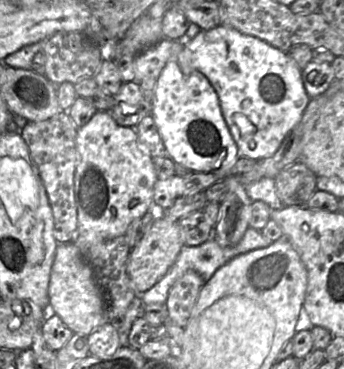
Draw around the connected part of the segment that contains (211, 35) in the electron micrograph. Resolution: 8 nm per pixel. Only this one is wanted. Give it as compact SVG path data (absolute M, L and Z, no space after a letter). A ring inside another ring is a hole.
M224 25L201 30L192 39L185 39L184 45L192 54L194 67L206 76L218 95L239 157L261 160L273 156L309 104L302 69L287 52Z

